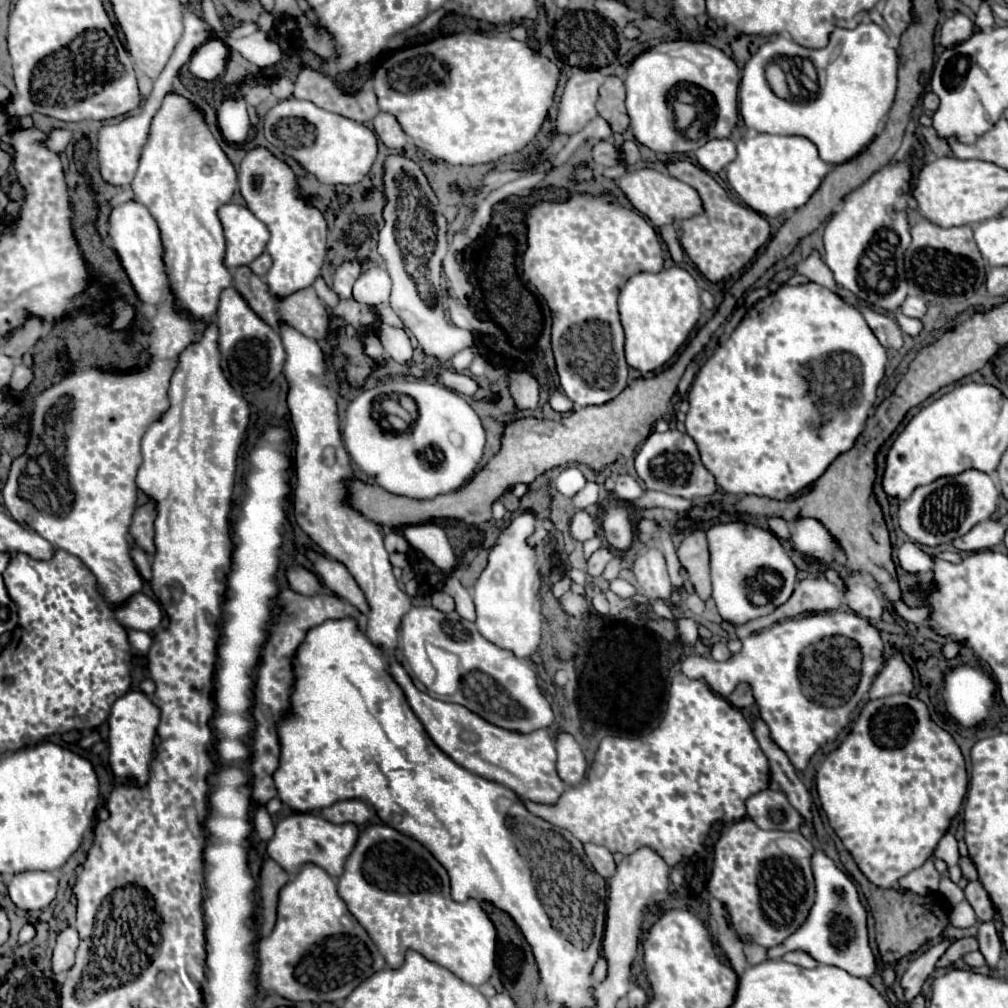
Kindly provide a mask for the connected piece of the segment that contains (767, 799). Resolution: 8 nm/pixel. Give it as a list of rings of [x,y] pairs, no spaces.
[[[759,791],[747,799],[747,817],[757,823],[761,829],[781,829],[781,831],[799,831],[803,817],[789,805],[787,797],[781,791]]]

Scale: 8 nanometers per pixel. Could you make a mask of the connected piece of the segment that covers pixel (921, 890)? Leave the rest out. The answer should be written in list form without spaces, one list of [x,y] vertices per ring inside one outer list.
[[[929,857],[921,867],[917,867],[917,871],[911,871],[909,875],[901,877],[897,883],[901,889],[907,889],[907,891],[913,891],[919,895],[925,895],[929,891],[937,891],[939,873],[933,867],[933,857]]]

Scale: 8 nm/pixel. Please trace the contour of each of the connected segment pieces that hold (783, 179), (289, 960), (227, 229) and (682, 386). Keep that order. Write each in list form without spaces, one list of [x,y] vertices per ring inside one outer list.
[[[757,133],[737,141],[737,157],[727,165],[729,187],[757,213],[765,217],[779,217],[785,211],[797,209],[809,201],[829,165],[819,159],[817,147],[805,137],[783,137]]]
[[[305,863],[297,877],[281,889],[275,929],[259,941],[257,957],[259,983],[267,991],[311,1003],[343,1001],[357,983],[385,967],[379,949],[337,895],[335,879],[313,863]]]
[[[223,205],[217,211],[225,233],[225,267],[249,265],[257,255],[265,251],[269,241],[269,229],[245,207]]]
[[[692,361],[684,372],[681,383],[679,383],[679,393],[681,393],[681,395],[685,395],[685,393],[687,393],[687,389],[689,389],[691,381],[694,380],[695,371],[697,371],[697,363],[695,363],[695,361]]]

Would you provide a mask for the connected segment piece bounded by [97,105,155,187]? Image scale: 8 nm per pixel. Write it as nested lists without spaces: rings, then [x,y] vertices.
[[[149,105],[141,113],[135,113],[133,117],[127,117],[125,121],[117,125],[103,125],[99,131],[99,145],[97,145],[97,155],[99,155],[99,165],[101,165],[101,175],[105,181],[113,185],[129,185],[135,171],[137,171],[137,159],[141,157],[141,147],[145,147],[147,137],[149,137],[149,127],[151,119],[155,115],[155,109],[151,111]]]

